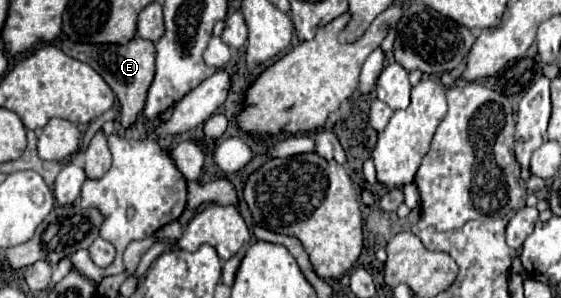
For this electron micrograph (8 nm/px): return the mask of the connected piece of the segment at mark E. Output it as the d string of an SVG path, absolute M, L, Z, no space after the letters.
M134 36L128 44L120 46L120 44L82 44L82 42L72 42L68 38L60 40L60 50L80 62L90 64L104 80L106 84L114 90L114 94L120 100L120 120L122 126L128 128L136 116L142 112L144 108L144 100L146 100L146 92L152 84L152 76L154 76L154 44L150 40L142 40L140 36Z

